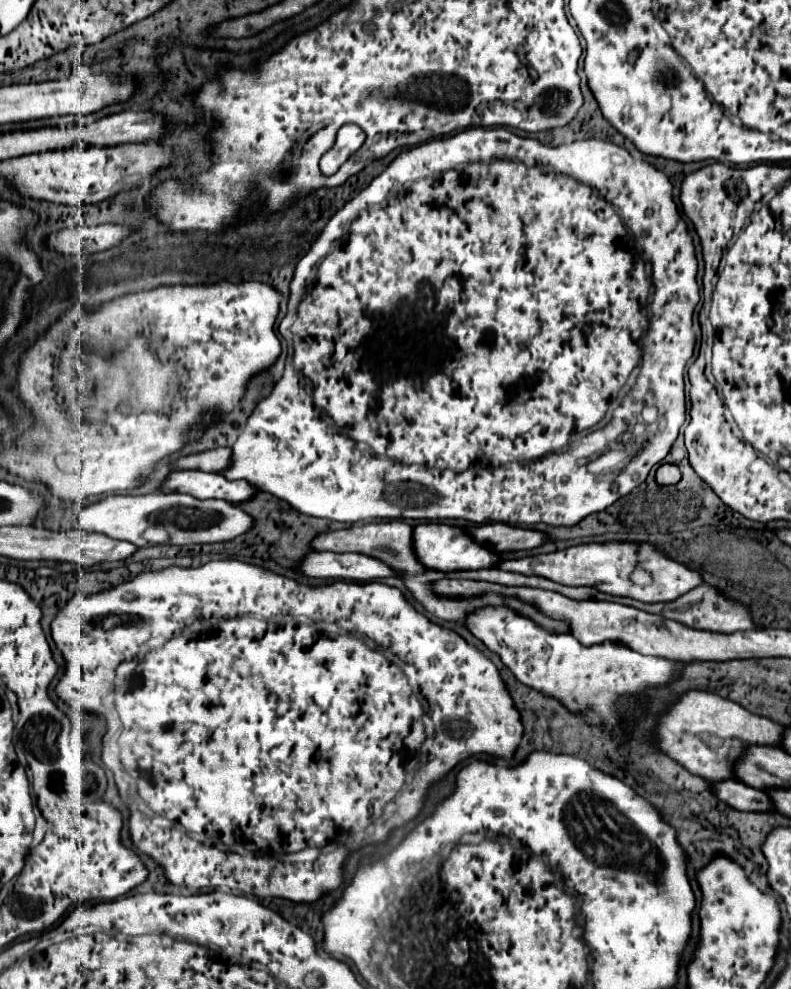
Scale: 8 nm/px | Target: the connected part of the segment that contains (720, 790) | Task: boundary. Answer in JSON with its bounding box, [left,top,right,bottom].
[712,779,774,811]

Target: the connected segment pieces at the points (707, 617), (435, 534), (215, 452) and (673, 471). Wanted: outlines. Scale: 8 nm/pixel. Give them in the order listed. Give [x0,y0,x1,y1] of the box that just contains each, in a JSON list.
[[592,585,754,633],[412,523,500,571],[174,449,230,471],[656,463,680,485]]

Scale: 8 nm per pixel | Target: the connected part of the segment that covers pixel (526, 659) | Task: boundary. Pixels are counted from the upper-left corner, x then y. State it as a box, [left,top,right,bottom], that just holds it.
[466,607,682,729]

